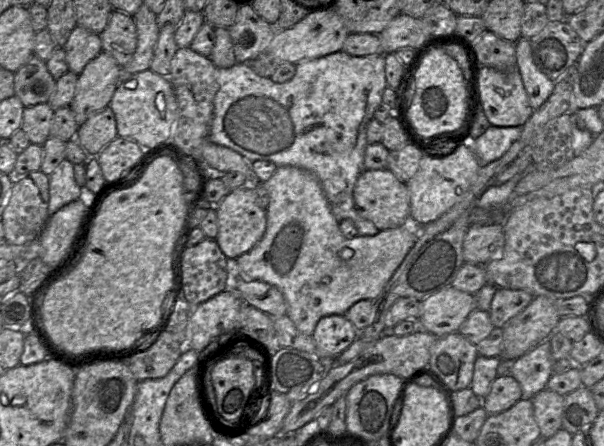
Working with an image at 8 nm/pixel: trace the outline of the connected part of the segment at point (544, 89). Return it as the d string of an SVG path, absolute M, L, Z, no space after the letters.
M521 37L515 43L517 69L521 75L528 101L533 110L539 109L554 90L555 82L539 70L533 60L530 41Z

